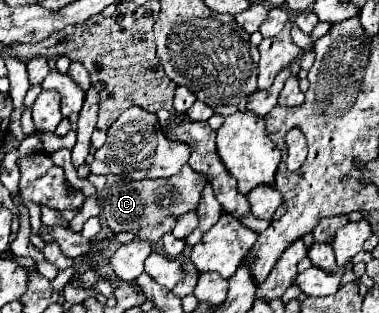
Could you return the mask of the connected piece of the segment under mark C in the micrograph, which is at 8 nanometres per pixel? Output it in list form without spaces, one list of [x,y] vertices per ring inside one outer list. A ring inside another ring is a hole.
[[[185,165],[177,175],[169,179],[145,179],[145,181],[133,181],[125,179],[121,175],[109,175],[107,187],[99,193],[99,203],[103,217],[107,221],[107,227],[113,235],[121,231],[129,231],[145,241],[159,241],[167,231],[171,231],[177,223],[177,219],[189,211],[195,211],[199,207],[201,193],[207,185],[205,175],[193,171],[189,165]]]

